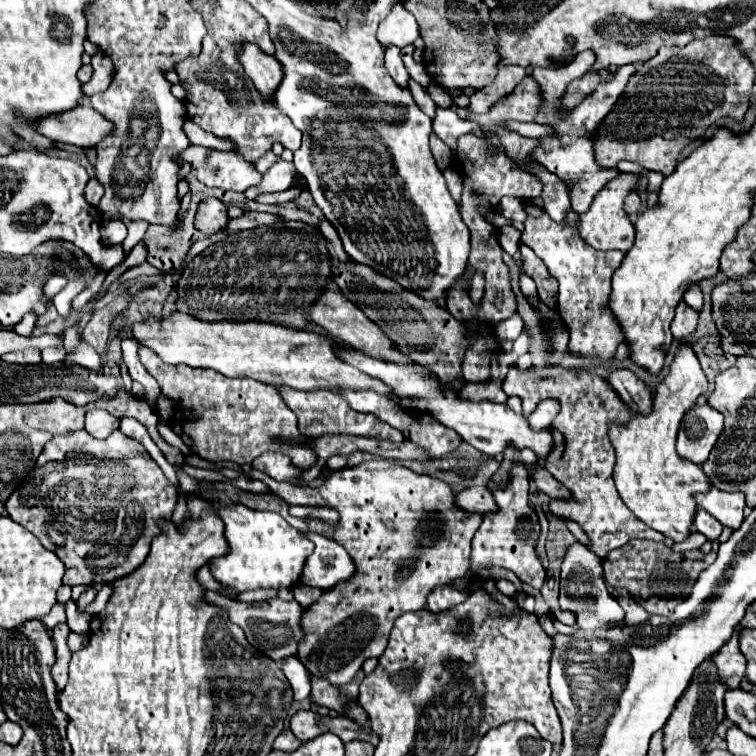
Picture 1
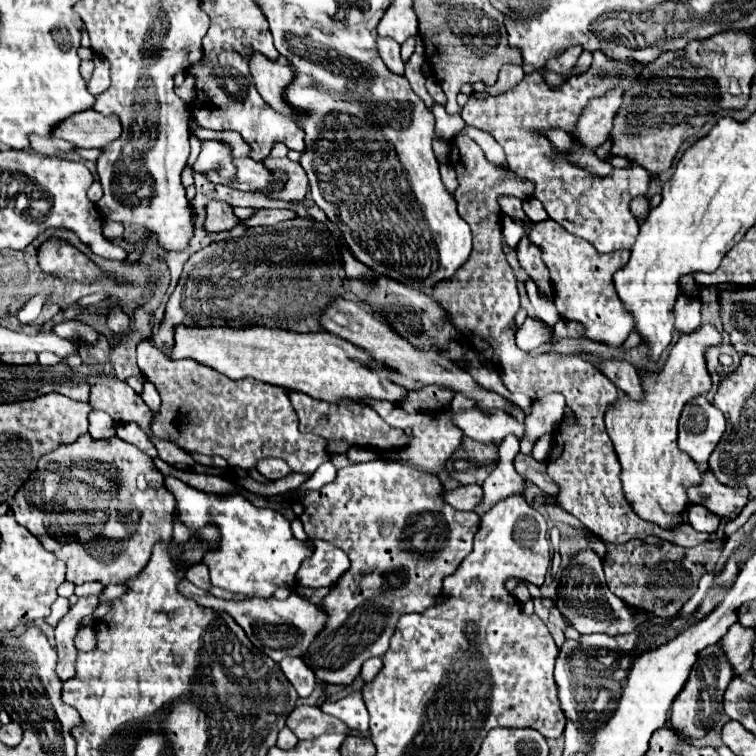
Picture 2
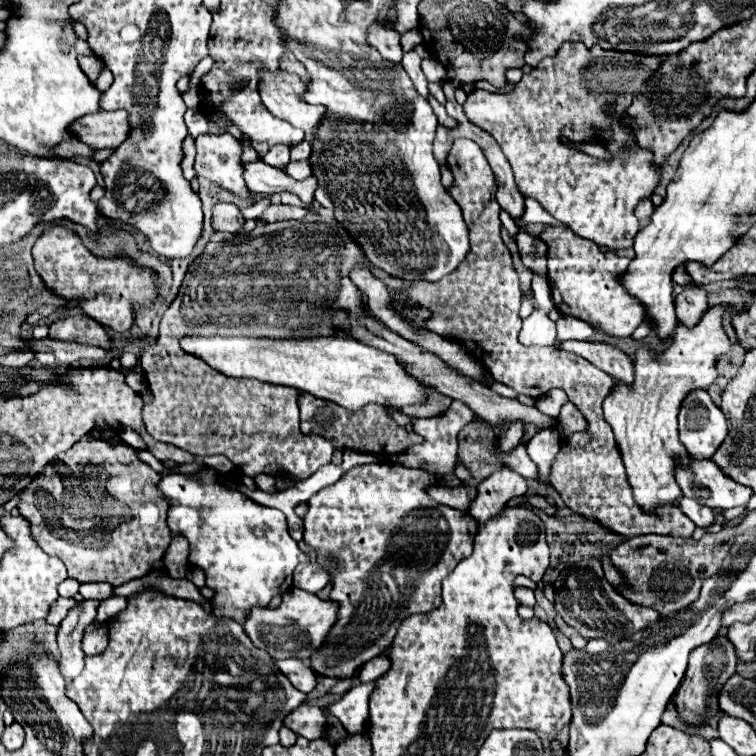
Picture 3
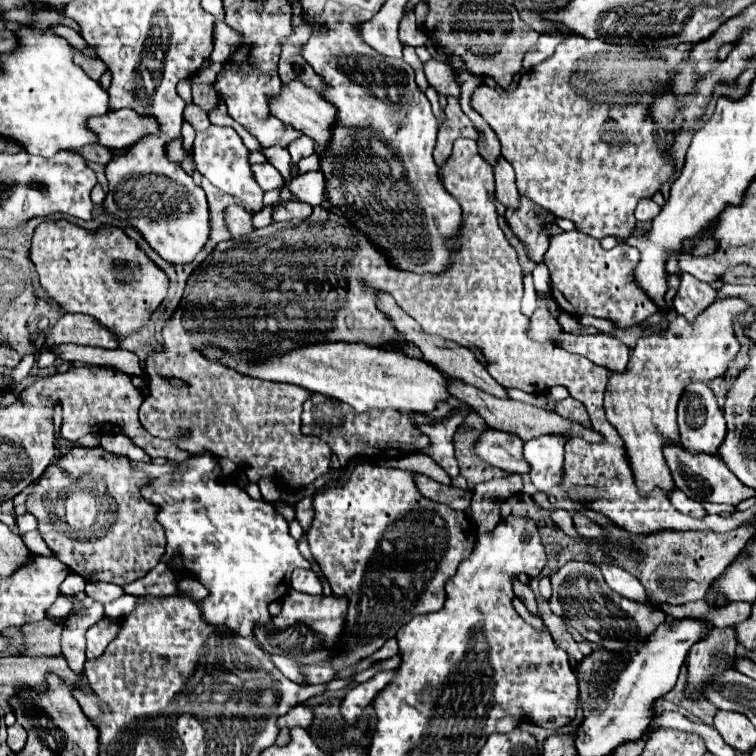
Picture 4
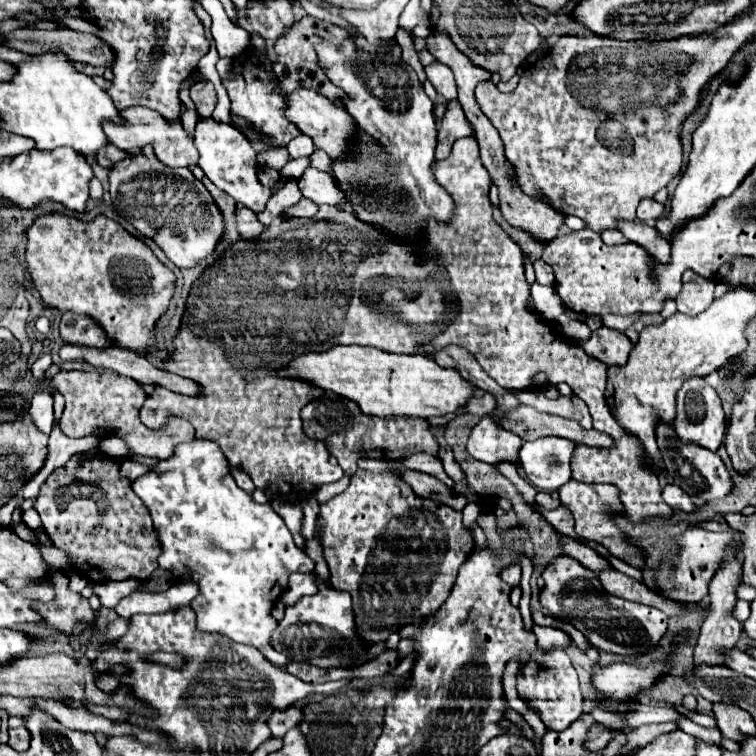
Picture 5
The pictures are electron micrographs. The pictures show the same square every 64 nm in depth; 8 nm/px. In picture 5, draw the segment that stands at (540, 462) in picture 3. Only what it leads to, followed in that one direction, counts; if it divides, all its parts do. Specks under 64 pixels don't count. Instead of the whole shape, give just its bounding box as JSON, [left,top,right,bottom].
[520,436,574,492]

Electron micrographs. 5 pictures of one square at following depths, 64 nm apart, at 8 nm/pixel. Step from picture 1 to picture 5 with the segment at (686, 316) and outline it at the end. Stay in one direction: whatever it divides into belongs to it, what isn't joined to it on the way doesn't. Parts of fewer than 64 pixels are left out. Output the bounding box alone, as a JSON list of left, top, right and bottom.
[674,272,714,316]

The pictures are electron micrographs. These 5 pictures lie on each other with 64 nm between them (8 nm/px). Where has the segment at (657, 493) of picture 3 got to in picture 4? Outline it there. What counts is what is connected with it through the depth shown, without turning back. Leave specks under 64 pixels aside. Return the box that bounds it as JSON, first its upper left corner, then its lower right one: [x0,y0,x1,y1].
[604,298,748,496]

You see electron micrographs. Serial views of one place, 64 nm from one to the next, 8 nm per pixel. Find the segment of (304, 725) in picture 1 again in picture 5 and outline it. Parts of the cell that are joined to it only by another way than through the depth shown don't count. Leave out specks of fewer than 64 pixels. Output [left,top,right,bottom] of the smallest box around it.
[268,706,304,738]

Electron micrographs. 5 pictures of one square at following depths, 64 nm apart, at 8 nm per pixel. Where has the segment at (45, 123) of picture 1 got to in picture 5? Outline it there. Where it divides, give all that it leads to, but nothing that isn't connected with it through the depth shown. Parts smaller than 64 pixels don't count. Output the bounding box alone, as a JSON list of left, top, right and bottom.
[104,108,198,168]

